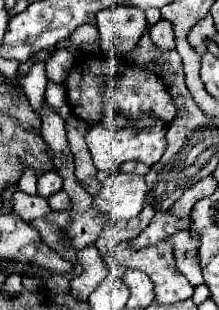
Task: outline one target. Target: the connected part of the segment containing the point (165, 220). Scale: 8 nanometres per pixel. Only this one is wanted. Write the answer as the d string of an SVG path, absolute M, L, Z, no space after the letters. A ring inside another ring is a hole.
M157 213L157 217L151 219L151 223L147 225L147 229L143 229L137 237L129 239L129 245L141 249L141 247L149 247L155 245L157 241L167 239L169 235L173 235L177 229L187 229L189 227L189 219L177 219L171 217L167 213Z

